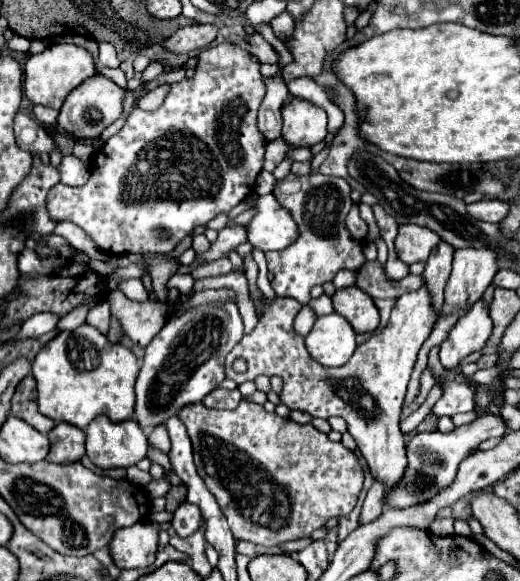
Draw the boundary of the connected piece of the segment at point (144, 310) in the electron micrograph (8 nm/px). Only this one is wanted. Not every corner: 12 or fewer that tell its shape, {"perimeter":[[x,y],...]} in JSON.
{"perimeter":[[106,297],[112,317],[134,345],[146,347],[164,327],[160,301]]}

